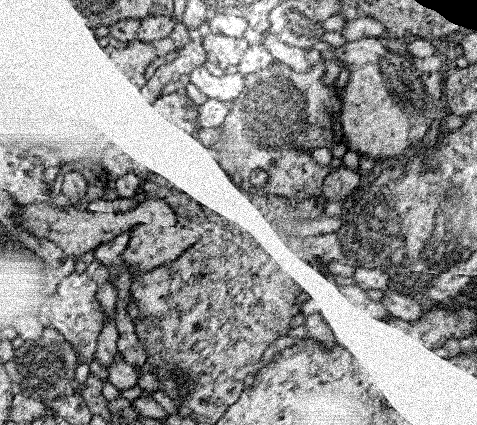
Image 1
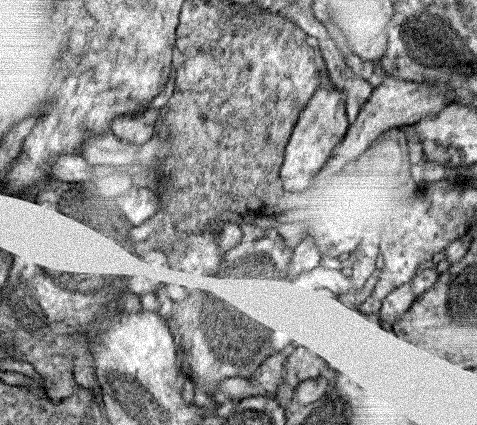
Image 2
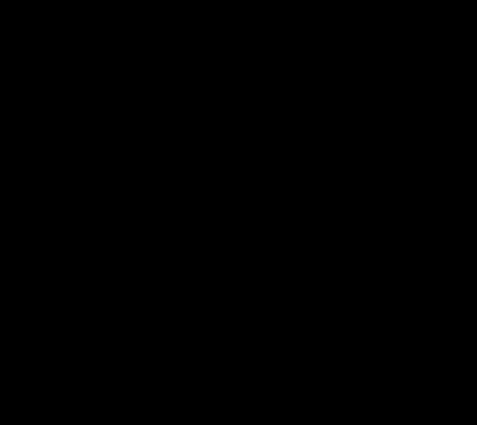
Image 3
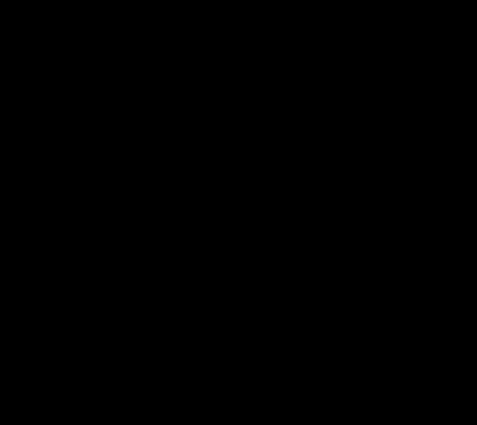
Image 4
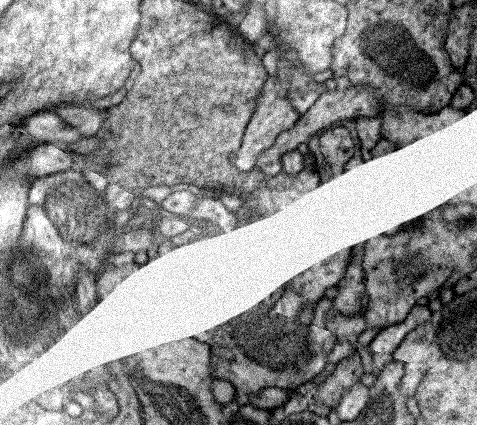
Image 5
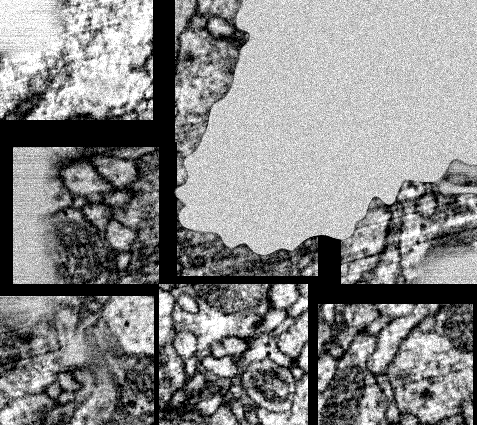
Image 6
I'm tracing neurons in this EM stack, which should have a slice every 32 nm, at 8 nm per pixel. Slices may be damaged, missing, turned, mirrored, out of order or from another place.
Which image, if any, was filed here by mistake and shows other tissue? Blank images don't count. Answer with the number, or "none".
none

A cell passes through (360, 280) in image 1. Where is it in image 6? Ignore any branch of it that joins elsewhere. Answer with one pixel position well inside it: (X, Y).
(100, 215)

